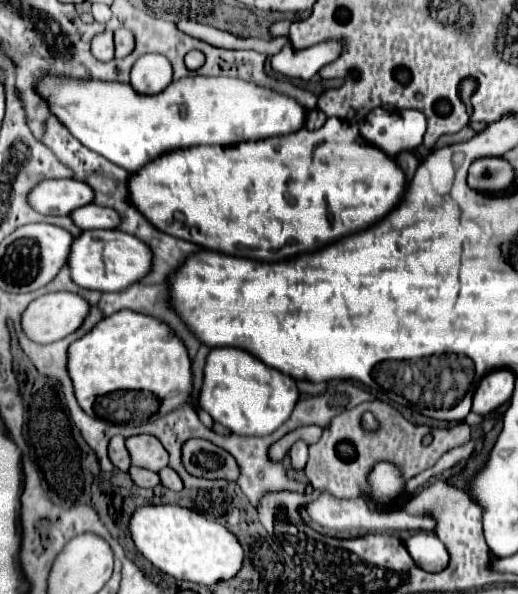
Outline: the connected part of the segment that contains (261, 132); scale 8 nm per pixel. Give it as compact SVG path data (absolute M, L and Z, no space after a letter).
M42 73L36 79L34 91L46 101L50 113L90 151L100 153L108 161L124 167L128 173L138 171L142 165L154 157L184 149L192 145L234 145L244 139L262 139L272 135L286 135L304 127L306 111L290 97L280 95L272 89L232 79L232 77L184 77L172 81L162 93L138 95L130 83L118 81L96 81L96 79L76 79L70 75Z

